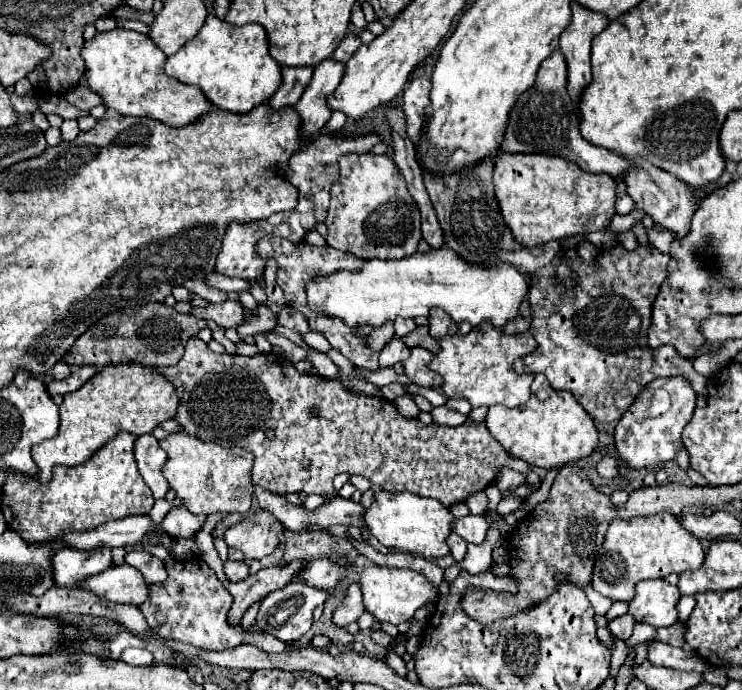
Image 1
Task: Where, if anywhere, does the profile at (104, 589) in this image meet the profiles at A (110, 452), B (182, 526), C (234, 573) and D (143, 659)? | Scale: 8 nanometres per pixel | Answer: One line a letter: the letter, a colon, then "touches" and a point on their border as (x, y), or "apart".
A: apart
B: apart
C: apart
D: apart

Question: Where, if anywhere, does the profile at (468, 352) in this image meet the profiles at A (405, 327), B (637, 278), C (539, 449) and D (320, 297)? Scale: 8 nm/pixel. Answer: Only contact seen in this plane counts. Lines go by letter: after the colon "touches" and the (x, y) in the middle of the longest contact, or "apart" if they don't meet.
A: apart
B: touches (524, 356)
C: touches (519, 405)
D: touches (487, 325)

